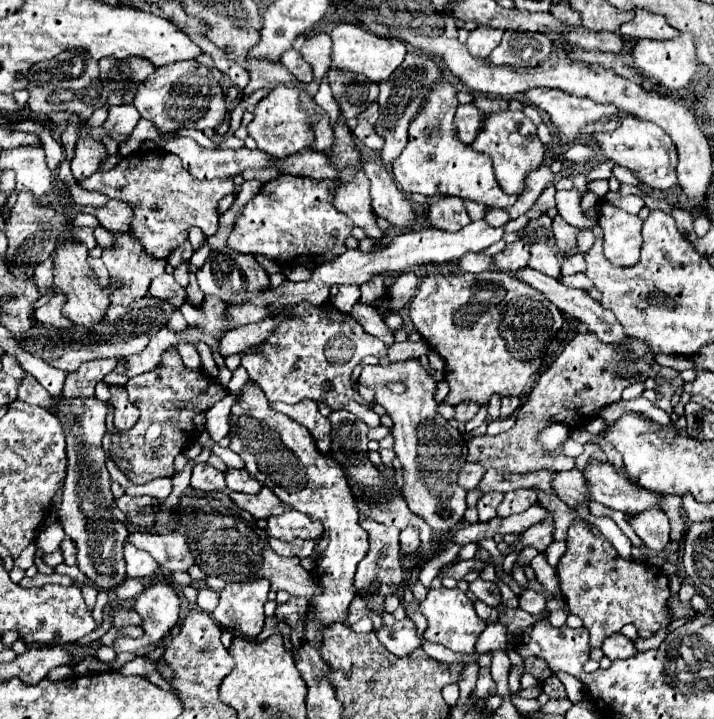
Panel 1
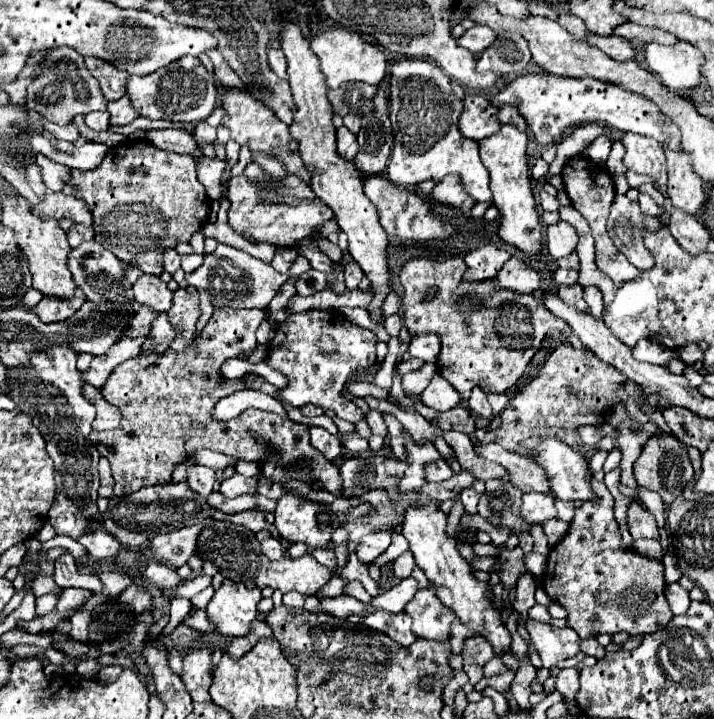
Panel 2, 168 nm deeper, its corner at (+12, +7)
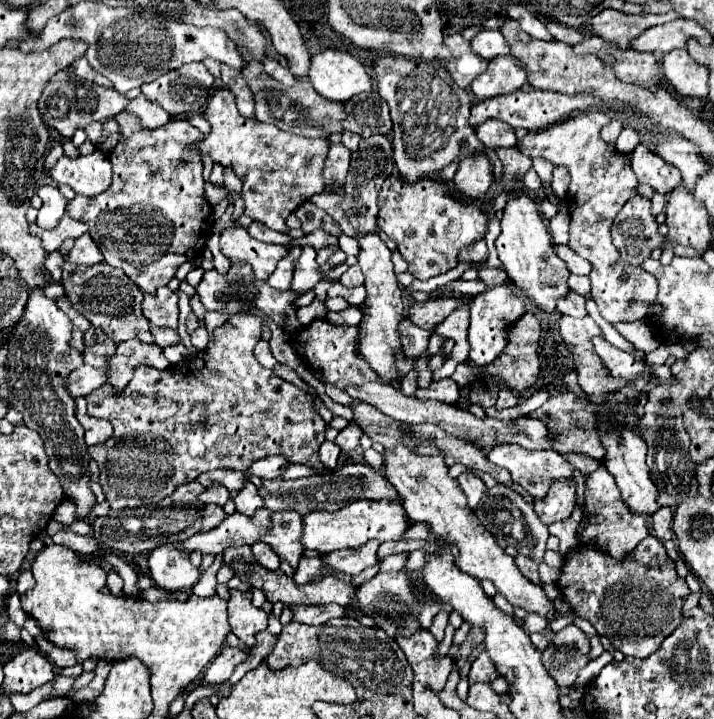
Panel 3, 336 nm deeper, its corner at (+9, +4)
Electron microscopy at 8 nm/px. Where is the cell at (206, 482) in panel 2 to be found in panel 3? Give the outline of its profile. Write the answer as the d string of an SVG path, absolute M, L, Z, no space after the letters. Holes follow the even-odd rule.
M211 486L207 488L203 494L199 494L199 500L203 504L217 504L217 506L225 506L229 500L229 492L223 486Z

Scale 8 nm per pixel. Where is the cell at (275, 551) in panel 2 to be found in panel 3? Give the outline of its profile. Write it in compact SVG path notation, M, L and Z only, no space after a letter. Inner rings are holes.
M259 542L259 544L255 544L253 548L251 548L251 552L253 552L253 558L255 558L255 562L259 564L259 566L263 566L265 570L279 570L279 558L275 556L275 552L267 546L267 544L263 544L263 542Z

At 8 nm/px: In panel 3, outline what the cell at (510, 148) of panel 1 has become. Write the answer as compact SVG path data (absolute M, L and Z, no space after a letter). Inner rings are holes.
M519 194L511 198L505 206L505 214L501 220L501 234L495 240L497 256L501 260L501 268L507 272L511 282L519 286L525 296L543 312L553 312L555 304L561 296L567 296L569 286L569 270L563 260L557 258L551 246L551 236L547 224L537 212L535 202L527 194Z

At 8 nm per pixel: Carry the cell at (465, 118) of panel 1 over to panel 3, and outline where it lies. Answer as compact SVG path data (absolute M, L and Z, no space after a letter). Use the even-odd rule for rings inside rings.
M487 120L481 126L477 126L475 134L487 148L511 148L517 144L515 130L509 124L503 124L499 120Z

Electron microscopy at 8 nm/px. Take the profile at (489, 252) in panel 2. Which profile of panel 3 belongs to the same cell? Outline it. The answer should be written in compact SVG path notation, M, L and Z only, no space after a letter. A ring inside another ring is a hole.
M443 298L443 300L431 300L425 304L413 302L409 306L409 320L423 328L433 332L437 328L437 324L441 324L459 304L467 304L469 298Z

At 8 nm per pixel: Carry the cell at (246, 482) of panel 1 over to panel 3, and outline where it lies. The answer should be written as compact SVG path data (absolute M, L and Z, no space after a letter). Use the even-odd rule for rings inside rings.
M251 482L245 484L245 488L233 498L233 502L235 502L237 512L241 512L245 516L253 516L253 512L257 512L261 508L261 504L263 504L263 500L261 500L261 496L257 492L257 486L251 484Z

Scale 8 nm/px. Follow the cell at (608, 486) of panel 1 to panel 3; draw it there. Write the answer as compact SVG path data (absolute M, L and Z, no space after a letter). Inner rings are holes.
M503 444L503 446L493 446L487 454L487 460L491 460L491 464L509 470L511 480L519 486L523 486L531 498L543 498L545 492L549 490L549 484L561 478L571 478L573 476L573 466L555 450L525 450L521 446L511 446L511 444Z

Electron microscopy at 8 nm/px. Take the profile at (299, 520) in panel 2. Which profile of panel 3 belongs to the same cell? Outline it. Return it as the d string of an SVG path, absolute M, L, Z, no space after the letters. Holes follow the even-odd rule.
M355 500L337 512L311 512L305 518L303 530L303 544L307 550L317 550L321 554L329 554L341 548L359 548L369 540L389 542L389 540L403 540L403 534L409 530L409 518L401 506L401 500Z

